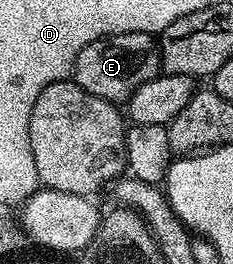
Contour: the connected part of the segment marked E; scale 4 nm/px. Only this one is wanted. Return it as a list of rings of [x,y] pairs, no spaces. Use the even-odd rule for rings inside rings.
[[[129,32],[106,36],[80,50],[80,58],[74,63],[73,81],[88,94],[111,102],[125,102],[131,94],[140,90],[146,80],[159,75],[160,48],[155,37],[148,32]]]

